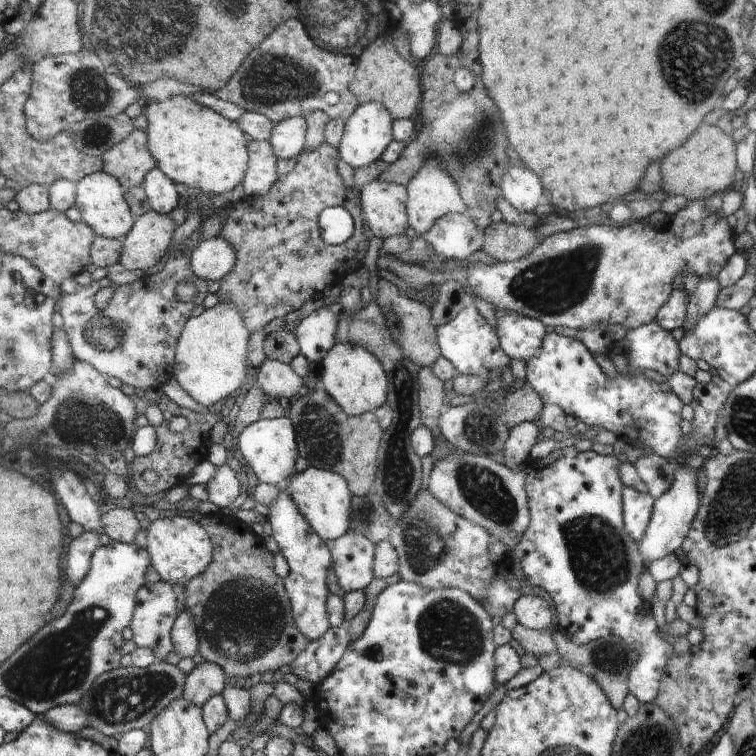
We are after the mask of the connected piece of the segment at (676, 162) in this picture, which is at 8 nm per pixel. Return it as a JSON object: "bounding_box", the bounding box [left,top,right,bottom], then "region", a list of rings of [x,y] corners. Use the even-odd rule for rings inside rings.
{"bounding_box":[661,123,736,201],"region":[[[704,123],[661,161],[662,191],[661,198],[684,196],[688,201],[706,199],[716,192],[726,191],[734,182],[736,174],[736,148],[732,136],[728,136],[716,125]],[[698,192],[698,198],[696,198]]]}

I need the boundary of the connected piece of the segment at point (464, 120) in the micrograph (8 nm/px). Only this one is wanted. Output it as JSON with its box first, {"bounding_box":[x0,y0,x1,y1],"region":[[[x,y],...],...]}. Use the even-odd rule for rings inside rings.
{"bounding_box":[379,10,515,229],"region":[[[470,10],[460,19],[459,31],[463,38],[460,50],[450,56],[435,51],[421,63],[424,87],[423,105],[420,106],[422,129],[418,129],[414,138],[405,145],[402,156],[389,164],[379,179],[406,186],[427,164],[428,158],[438,154],[459,185],[459,193],[468,208],[465,214],[476,219],[479,228],[485,229],[491,224],[490,216],[497,209],[499,198],[503,197],[504,173],[515,158],[506,150],[500,112],[480,78],[478,24]],[[459,68],[468,68],[476,78],[476,86],[470,92],[460,92],[452,82],[452,76]]]}

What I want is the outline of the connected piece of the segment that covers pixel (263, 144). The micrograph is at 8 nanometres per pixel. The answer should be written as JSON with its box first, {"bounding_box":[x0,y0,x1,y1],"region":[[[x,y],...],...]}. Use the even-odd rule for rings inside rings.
{"bounding_box":[243,140,276,198],"region":[[[251,140],[251,164],[243,178],[245,198],[264,196],[276,182],[276,156],[269,141]]]}

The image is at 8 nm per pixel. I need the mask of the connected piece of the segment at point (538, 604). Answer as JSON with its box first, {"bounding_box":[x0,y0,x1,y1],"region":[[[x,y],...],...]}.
{"bounding_box":[513,595,552,630],"region":[[[520,595],[513,611],[517,622],[528,629],[548,630],[552,622],[548,603],[537,595]]]}

